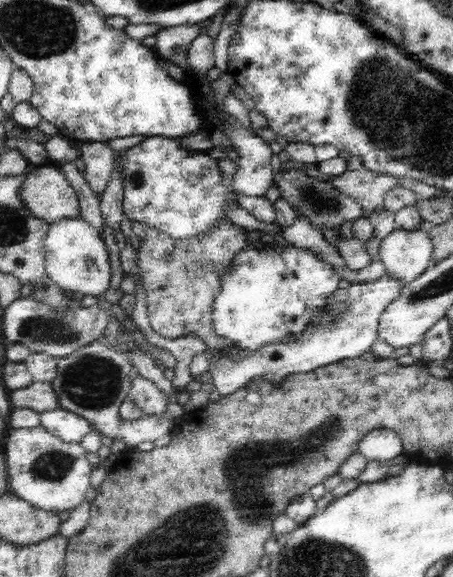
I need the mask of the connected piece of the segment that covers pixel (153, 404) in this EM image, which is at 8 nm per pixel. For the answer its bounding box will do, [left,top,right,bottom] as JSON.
[126,376,168,415]

